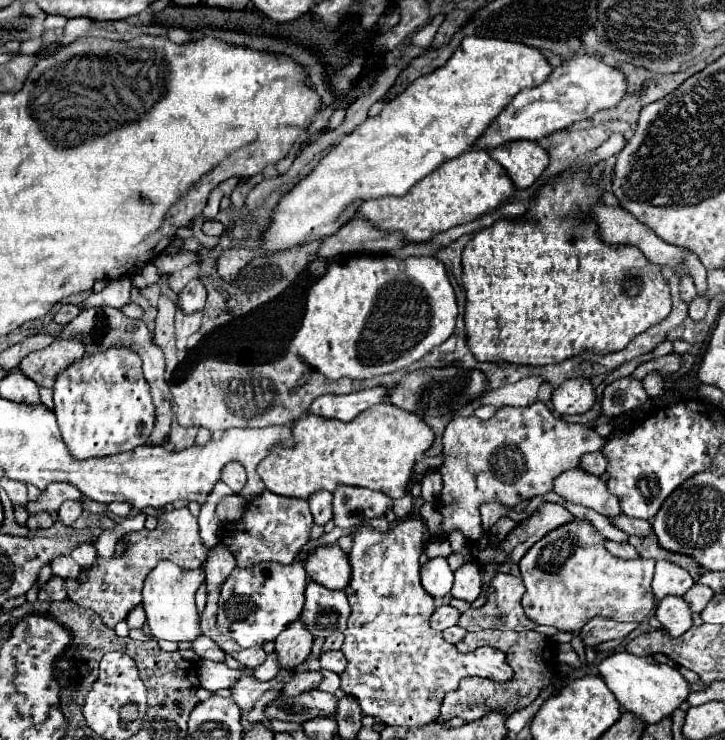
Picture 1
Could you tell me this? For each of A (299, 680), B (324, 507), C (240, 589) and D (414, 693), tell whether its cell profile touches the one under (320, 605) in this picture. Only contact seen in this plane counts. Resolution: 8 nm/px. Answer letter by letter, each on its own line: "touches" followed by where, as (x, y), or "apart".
A: apart
B: apart
C: touches (304, 600)
D: touches (350, 609)

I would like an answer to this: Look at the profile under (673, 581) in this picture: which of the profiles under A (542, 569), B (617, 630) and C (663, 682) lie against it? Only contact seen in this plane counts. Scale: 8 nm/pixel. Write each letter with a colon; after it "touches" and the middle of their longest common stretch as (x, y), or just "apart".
A: touches (651, 582)
B: apart
C: apart

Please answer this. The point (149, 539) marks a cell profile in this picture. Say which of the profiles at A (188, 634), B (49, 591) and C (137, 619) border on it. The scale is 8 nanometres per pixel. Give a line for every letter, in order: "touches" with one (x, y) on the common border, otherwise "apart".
A: touches (156, 565)
B: touches (65, 588)
C: touches (130, 609)

